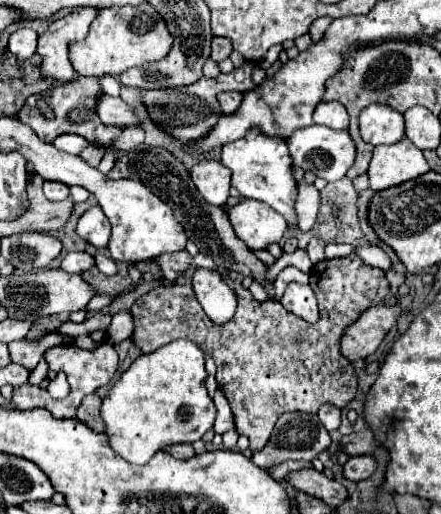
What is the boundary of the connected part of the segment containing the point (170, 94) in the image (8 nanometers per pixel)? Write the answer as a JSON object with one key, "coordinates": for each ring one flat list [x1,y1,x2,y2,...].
{"coordinates":[[245,61,241,65,241,69,233,69,229,75,219,75,215,79,207,79,207,77,201,77,199,81,195,81,193,85,187,85,187,87,173,87,173,89,139,89,141,91,141,101,143,105,147,107,147,113,151,117,153,123,157,123,165,133,169,133,171,137,175,137,177,141,189,141,189,139,199,139,199,135,205,135,219,119,221,115,221,107,219,107,219,101,217,101,217,93,221,91,239,91,239,93,245,93,245,91,251,91,255,87,255,83,251,83,251,65,255,63,249,63]]}

